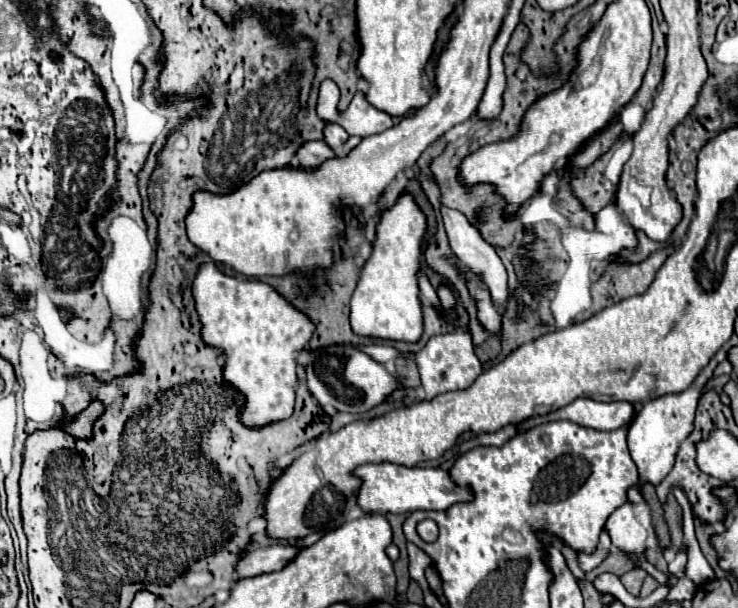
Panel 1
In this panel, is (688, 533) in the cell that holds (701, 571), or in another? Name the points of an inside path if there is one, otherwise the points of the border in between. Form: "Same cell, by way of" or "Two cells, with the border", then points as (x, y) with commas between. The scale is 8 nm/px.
Same cell, by way of (694, 552)

